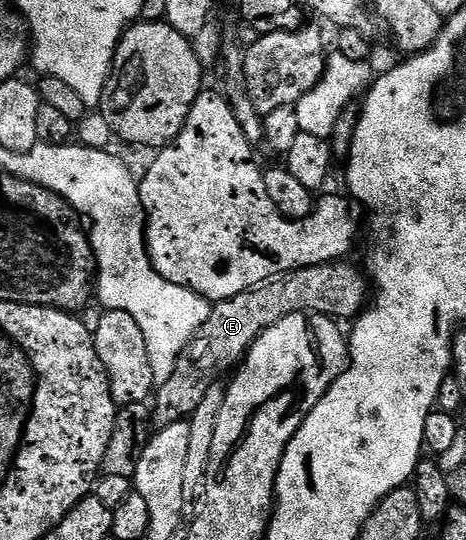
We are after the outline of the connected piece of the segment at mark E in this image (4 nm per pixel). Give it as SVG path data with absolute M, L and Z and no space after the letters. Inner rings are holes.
M328 260L316 266L306 266L300 270L294 270L283 274L280 278L270 278L262 282L260 286L252 290L241 292L232 298L226 298L214 303L209 312L209 320L201 324L201 328L195 333L195 339L179 353L177 364L173 368L173 376L165 380L154 391L153 394L153 422L156 427L177 424L178 422L190 419L193 412L197 412L205 392L213 387L215 382L220 381L224 376L230 375L247 357L248 350L252 344L262 336L273 324L285 320L290 314L324 314L327 318L336 320L354 320L363 313L369 302L369 278L355 266L350 266L347 260Z

